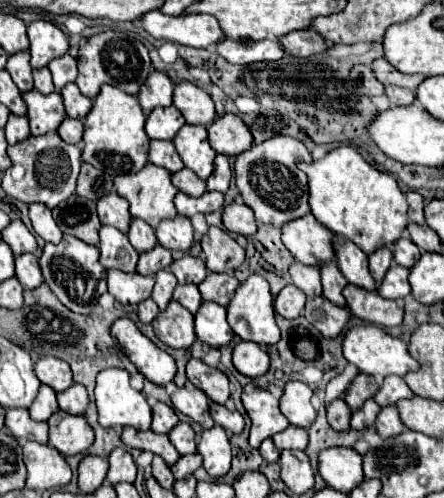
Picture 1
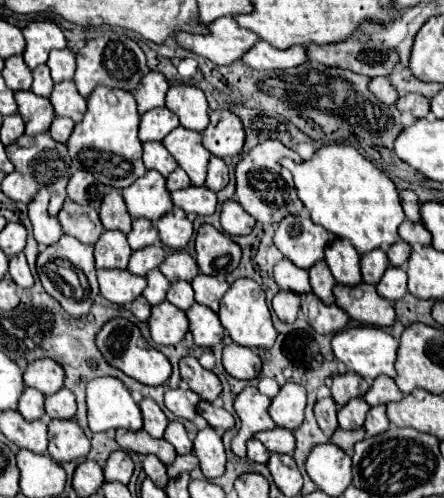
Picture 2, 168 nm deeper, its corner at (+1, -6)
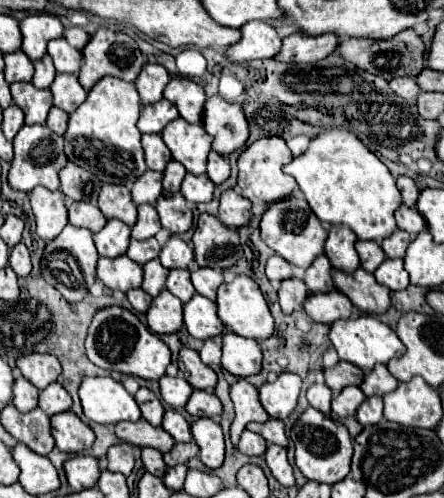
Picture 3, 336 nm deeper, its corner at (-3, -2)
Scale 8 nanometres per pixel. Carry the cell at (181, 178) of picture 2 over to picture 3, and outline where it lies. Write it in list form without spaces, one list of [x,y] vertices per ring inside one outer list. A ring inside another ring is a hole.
[[[170,161],[166,171],[164,171],[164,191],[168,193],[176,193],[180,191],[180,185],[182,185],[182,179],[186,175],[186,167],[182,163],[176,163],[176,161]]]

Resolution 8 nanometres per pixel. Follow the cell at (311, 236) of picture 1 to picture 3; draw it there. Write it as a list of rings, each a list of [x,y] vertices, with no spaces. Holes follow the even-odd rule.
[[[290,195],[284,201],[272,203],[260,221],[260,231],[262,231],[262,239],[268,247],[272,247],[276,251],[276,255],[284,257],[288,263],[308,269],[312,265],[312,261],[324,253],[324,243],[328,237],[328,231],[322,227],[322,223],[316,219],[316,215],[312,215],[306,199],[302,195]]]

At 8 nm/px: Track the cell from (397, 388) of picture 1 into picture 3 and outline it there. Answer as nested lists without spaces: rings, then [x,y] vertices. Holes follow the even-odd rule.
[[[376,365],[360,385],[360,389],[372,397],[372,395],[386,395],[398,387],[398,379],[386,369],[386,365]]]

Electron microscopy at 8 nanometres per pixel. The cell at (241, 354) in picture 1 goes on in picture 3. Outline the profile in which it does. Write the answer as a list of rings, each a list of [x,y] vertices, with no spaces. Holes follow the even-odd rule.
[[[236,333],[224,335],[222,367],[236,377],[250,377],[262,369],[262,351],[258,341],[244,339]]]

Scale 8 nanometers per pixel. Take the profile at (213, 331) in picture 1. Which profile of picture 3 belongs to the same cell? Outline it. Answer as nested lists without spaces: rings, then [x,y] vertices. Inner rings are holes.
[[[198,293],[184,305],[184,325],[192,337],[202,341],[222,335],[224,329],[216,315],[216,303]]]

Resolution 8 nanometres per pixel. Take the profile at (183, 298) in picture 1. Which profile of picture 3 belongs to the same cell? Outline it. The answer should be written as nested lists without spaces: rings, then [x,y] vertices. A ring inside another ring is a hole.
[[[172,269],[168,275],[168,281],[166,281],[166,289],[172,295],[176,295],[182,303],[186,303],[196,293],[194,285],[190,281],[190,271],[186,271],[186,269]]]

